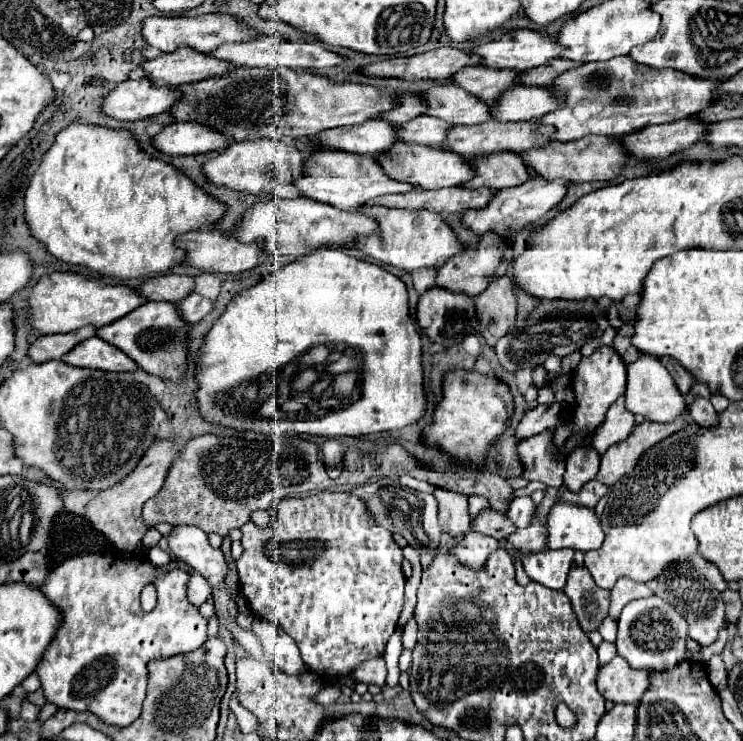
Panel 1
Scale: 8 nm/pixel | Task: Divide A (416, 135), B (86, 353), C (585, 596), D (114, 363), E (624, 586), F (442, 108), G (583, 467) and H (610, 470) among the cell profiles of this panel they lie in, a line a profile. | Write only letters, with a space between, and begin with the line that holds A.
A
B D
C
E
F
G
H

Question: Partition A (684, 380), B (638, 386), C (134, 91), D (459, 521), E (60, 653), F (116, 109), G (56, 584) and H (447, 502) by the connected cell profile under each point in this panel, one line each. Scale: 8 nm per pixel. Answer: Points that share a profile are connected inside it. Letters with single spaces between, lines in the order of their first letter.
A
B
C F
D H
E G

